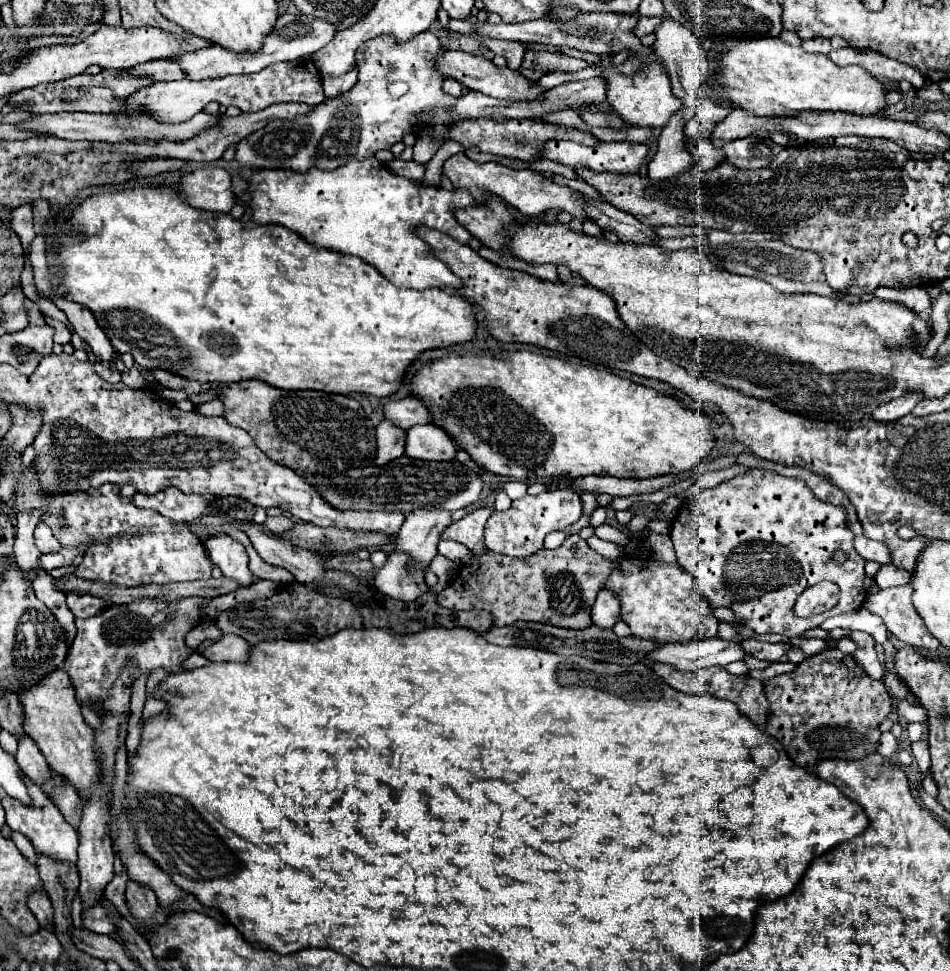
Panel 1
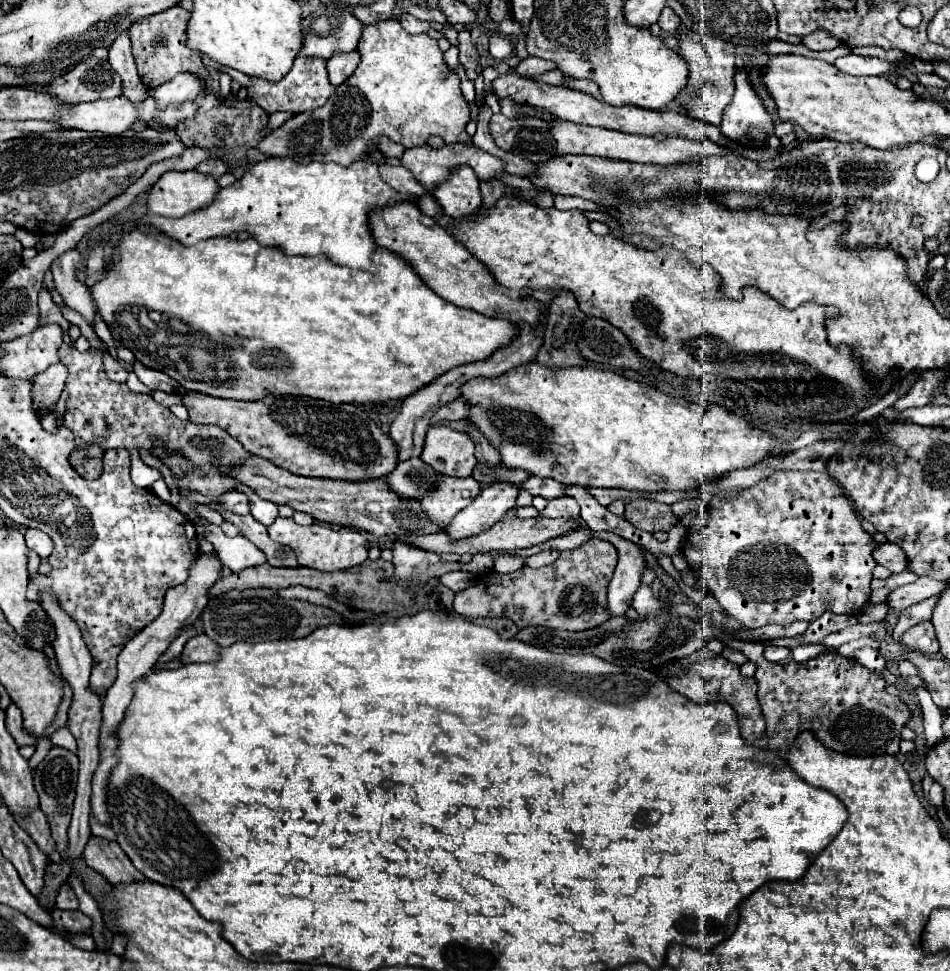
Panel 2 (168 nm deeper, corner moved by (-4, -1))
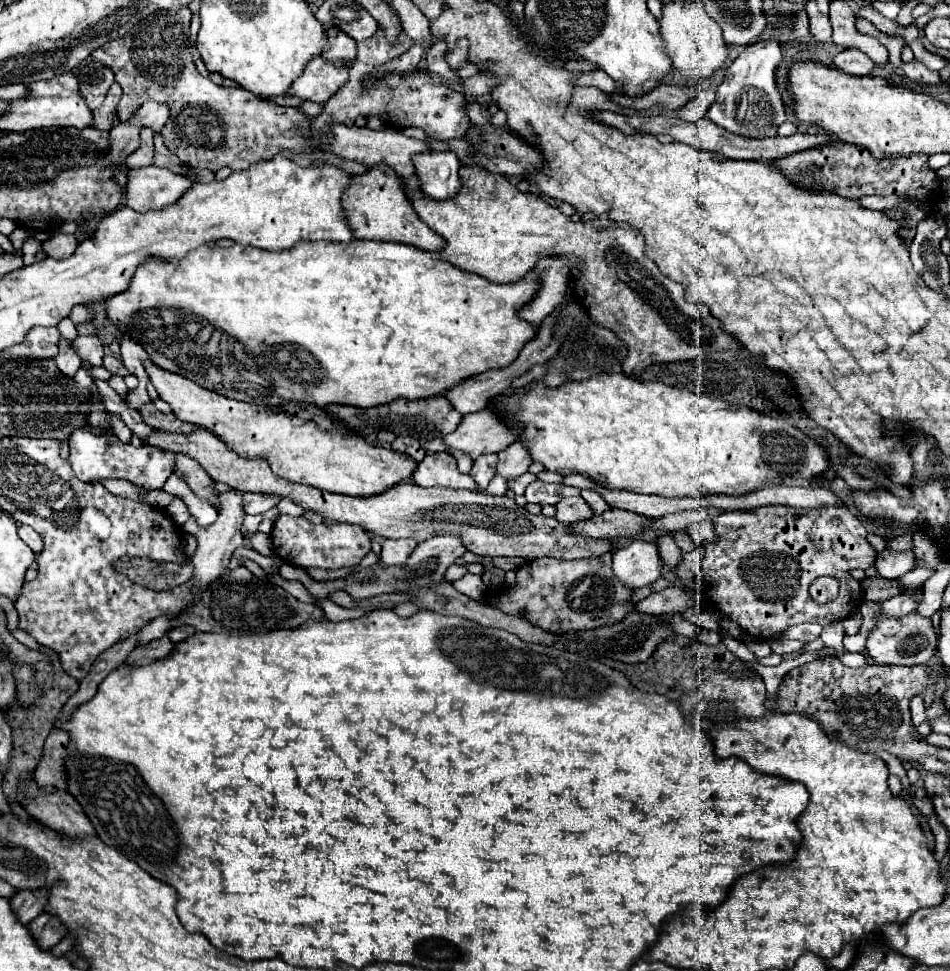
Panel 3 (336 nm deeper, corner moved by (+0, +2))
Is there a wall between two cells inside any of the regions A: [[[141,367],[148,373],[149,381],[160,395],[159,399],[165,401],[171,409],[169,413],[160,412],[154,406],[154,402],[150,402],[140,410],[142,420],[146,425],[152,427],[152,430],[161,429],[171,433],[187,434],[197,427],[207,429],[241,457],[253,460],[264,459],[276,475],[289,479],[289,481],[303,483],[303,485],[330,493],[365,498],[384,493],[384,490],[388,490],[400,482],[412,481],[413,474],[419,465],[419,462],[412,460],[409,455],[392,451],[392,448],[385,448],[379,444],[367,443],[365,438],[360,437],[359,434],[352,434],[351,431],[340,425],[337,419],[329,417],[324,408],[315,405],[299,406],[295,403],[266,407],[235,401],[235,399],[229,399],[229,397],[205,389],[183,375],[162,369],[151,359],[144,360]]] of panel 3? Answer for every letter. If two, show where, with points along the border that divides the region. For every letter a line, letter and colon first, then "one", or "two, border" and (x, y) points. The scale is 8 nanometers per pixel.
A: two, border (171, 412), (181, 420), (198, 426)

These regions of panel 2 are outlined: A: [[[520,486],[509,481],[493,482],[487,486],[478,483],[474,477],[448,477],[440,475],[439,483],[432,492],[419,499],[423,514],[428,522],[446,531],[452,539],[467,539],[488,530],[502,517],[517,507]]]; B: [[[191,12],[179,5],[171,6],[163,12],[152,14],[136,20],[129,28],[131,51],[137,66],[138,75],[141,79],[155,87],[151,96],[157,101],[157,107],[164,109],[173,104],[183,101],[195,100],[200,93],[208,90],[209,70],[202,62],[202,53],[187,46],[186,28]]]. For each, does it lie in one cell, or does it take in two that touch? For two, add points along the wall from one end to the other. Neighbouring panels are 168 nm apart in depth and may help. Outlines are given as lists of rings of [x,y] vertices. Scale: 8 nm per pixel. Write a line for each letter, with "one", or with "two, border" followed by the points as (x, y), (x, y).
A: two, border (482, 485), (478, 495), (449, 522), (445, 528), (446, 530)
B: two, border (207, 78), (205, 76), (201, 77), (193, 71), (184, 70), (155, 87)

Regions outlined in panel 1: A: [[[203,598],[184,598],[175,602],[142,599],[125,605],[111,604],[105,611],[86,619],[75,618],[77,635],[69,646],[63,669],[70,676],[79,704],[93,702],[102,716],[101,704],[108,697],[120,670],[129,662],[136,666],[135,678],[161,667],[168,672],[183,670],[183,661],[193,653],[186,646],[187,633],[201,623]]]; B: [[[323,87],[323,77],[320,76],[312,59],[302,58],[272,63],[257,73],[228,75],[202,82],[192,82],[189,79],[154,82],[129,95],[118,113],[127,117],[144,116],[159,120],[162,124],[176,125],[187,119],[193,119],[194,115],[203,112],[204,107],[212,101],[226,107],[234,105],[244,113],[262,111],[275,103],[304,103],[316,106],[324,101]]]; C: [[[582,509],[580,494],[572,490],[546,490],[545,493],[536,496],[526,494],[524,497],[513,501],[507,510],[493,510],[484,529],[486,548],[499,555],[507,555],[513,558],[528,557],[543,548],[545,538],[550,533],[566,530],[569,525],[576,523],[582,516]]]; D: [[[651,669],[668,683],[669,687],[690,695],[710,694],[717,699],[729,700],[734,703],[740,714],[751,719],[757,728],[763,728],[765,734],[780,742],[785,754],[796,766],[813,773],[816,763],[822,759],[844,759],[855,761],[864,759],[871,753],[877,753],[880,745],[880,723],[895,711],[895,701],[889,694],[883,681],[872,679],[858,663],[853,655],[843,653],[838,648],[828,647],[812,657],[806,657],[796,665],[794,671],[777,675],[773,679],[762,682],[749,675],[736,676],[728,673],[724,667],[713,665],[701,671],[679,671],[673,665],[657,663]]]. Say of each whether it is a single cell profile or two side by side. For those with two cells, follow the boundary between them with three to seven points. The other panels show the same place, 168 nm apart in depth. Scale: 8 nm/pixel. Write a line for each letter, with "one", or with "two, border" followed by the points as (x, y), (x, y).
A: one
B: one
C: one
D: two, border (763, 682), (763, 693), (768, 704), (763, 728)

